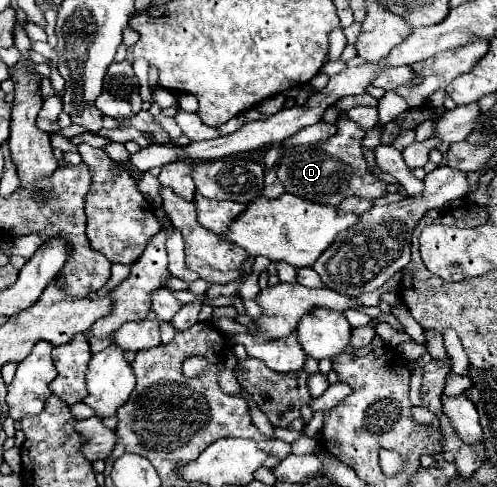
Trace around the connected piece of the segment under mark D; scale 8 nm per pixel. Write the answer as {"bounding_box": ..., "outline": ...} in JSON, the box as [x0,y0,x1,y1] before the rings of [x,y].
{"bounding_box":[277,114,385,206],"outline":[[[343,114],[339,116],[337,126],[339,126],[337,134],[331,136],[329,140],[323,140],[319,148],[301,148],[301,146],[289,150],[283,148],[277,164],[277,178],[281,180],[281,184],[289,194],[295,194],[299,198],[323,206],[337,206],[349,196],[357,196],[365,200],[381,198],[385,194],[385,184],[367,172],[363,158],[361,140],[365,132]]]}

